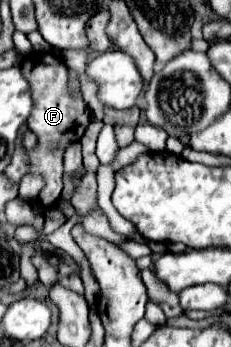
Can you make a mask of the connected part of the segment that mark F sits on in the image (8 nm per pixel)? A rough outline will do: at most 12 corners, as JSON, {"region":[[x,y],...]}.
{"region":[[33,52],[21,62],[39,138],[31,172],[45,176],[49,208],[63,184],[63,152],[91,122],[67,90],[59,56]]}

